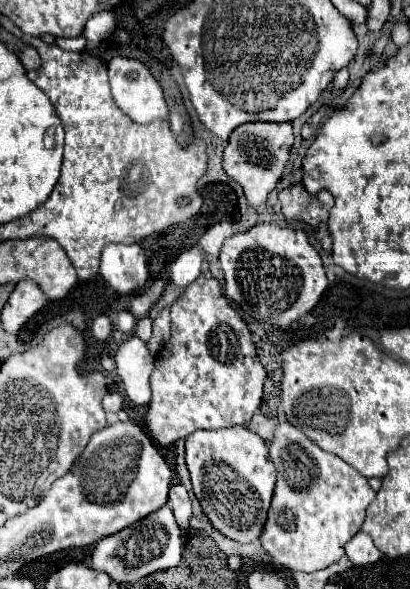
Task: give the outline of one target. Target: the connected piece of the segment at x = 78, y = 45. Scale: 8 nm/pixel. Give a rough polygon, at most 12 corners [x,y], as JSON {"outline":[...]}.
{"outline":[[63,37],[55,43],[65,51],[83,51],[87,39]]}

